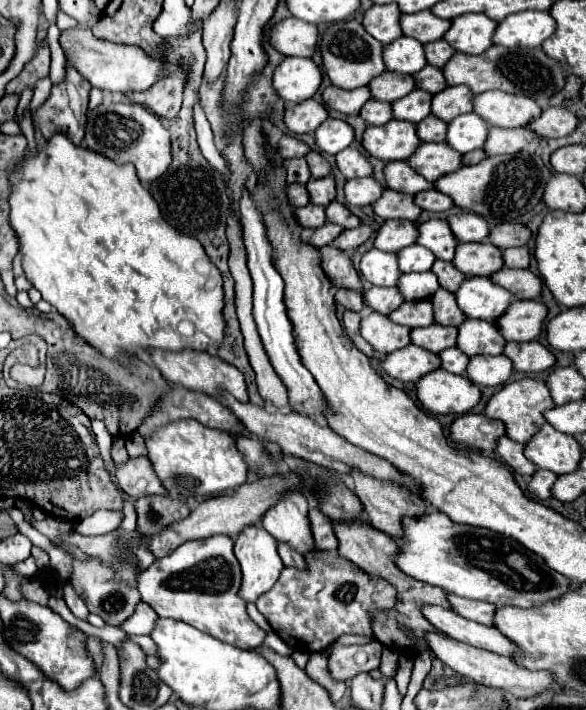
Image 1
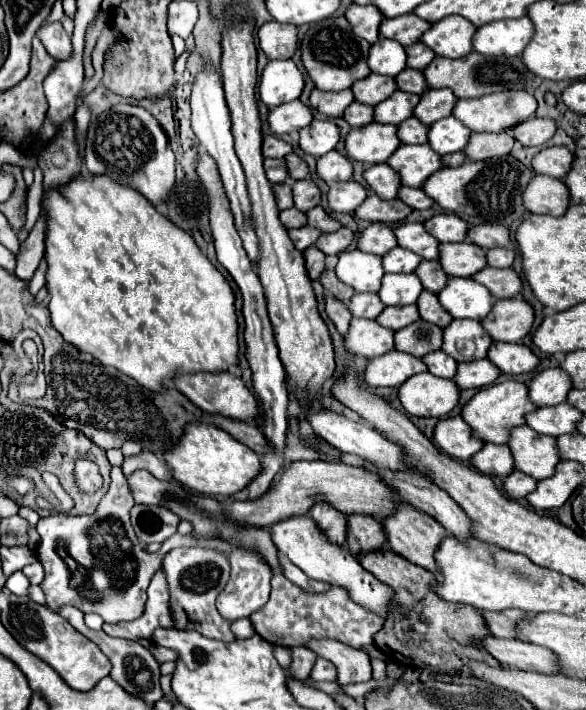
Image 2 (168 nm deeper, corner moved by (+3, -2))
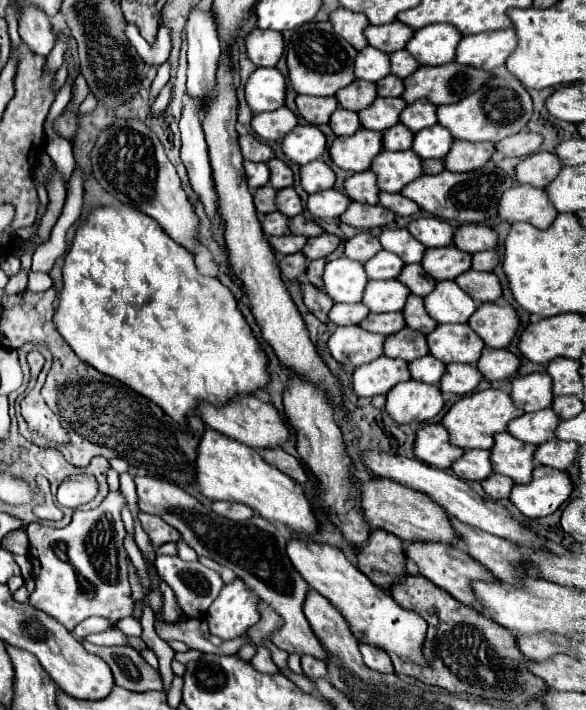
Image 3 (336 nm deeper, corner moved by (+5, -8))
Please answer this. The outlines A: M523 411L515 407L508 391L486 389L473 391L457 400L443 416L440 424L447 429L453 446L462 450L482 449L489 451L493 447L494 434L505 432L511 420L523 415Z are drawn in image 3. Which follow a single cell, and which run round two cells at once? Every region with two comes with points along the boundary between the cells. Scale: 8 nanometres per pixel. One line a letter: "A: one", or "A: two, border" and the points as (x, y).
A: one

